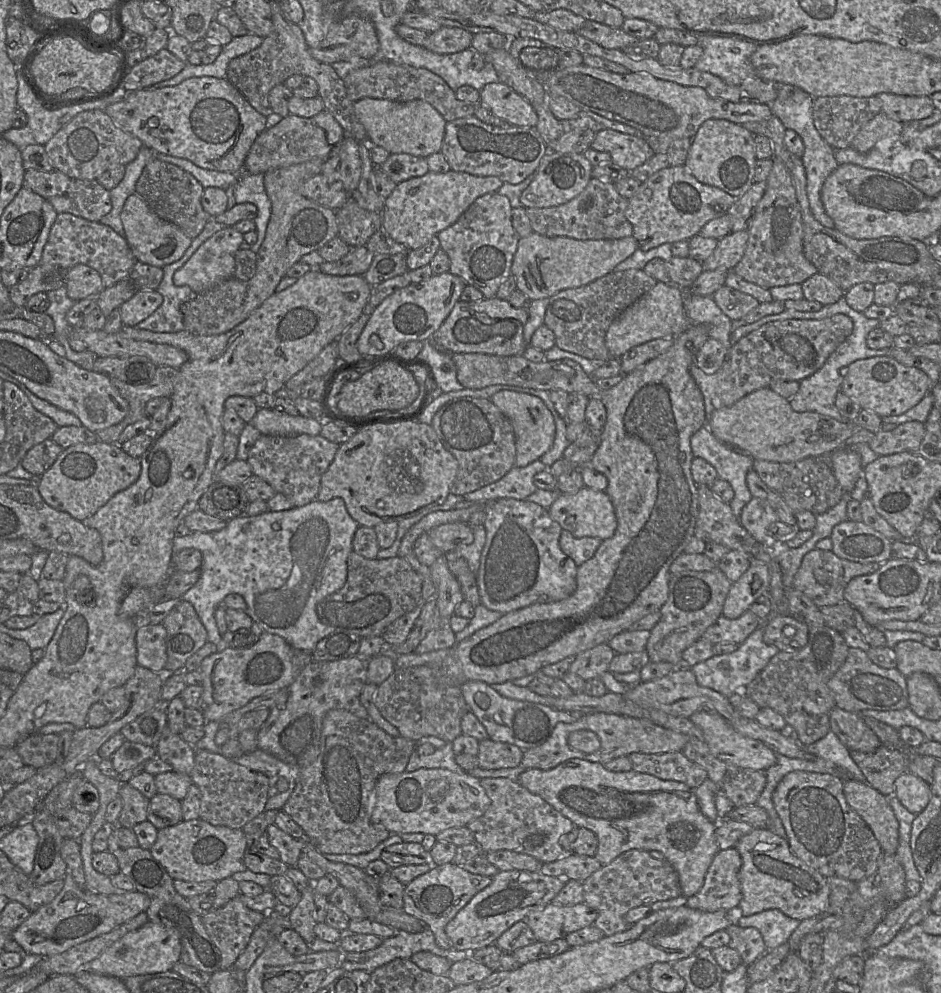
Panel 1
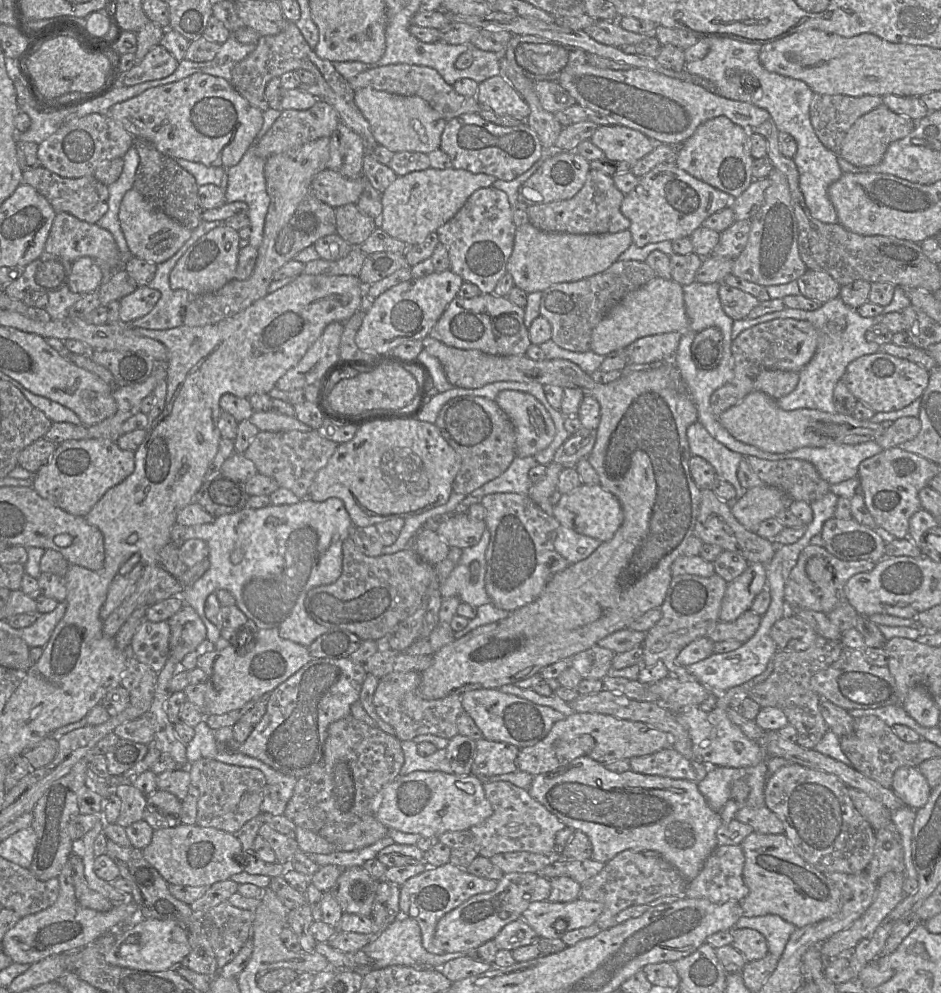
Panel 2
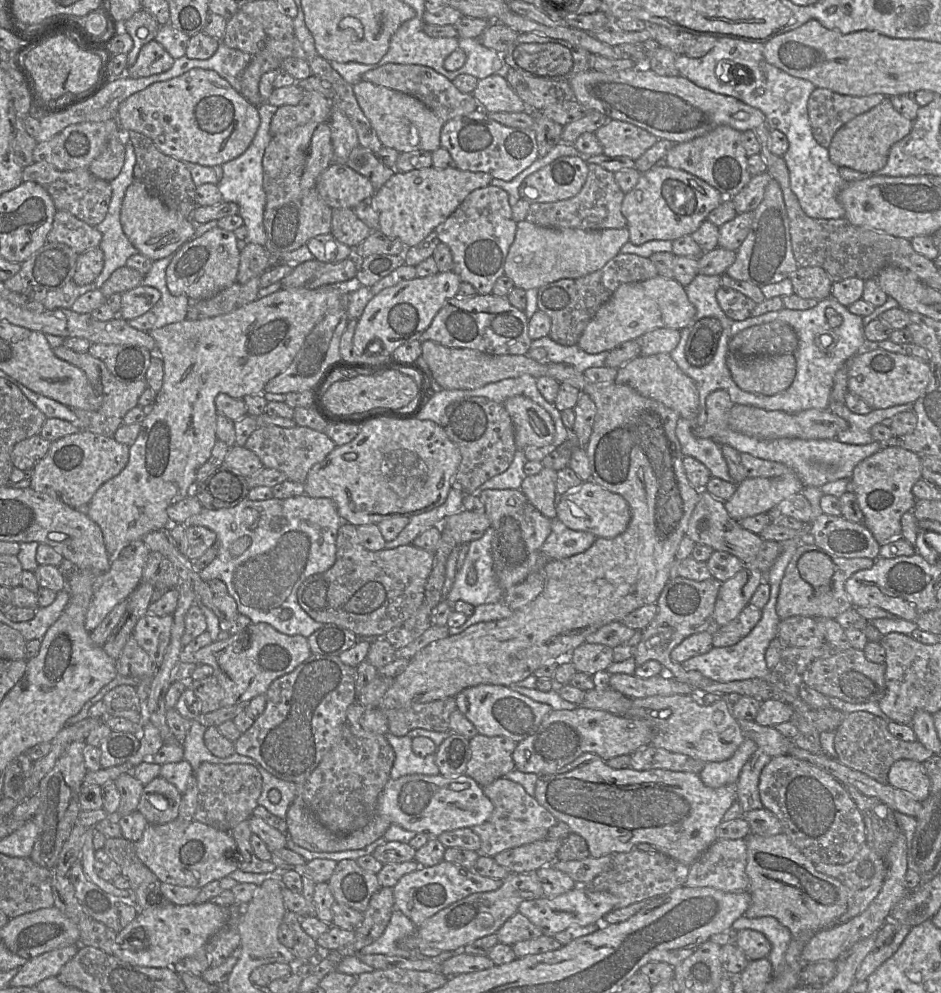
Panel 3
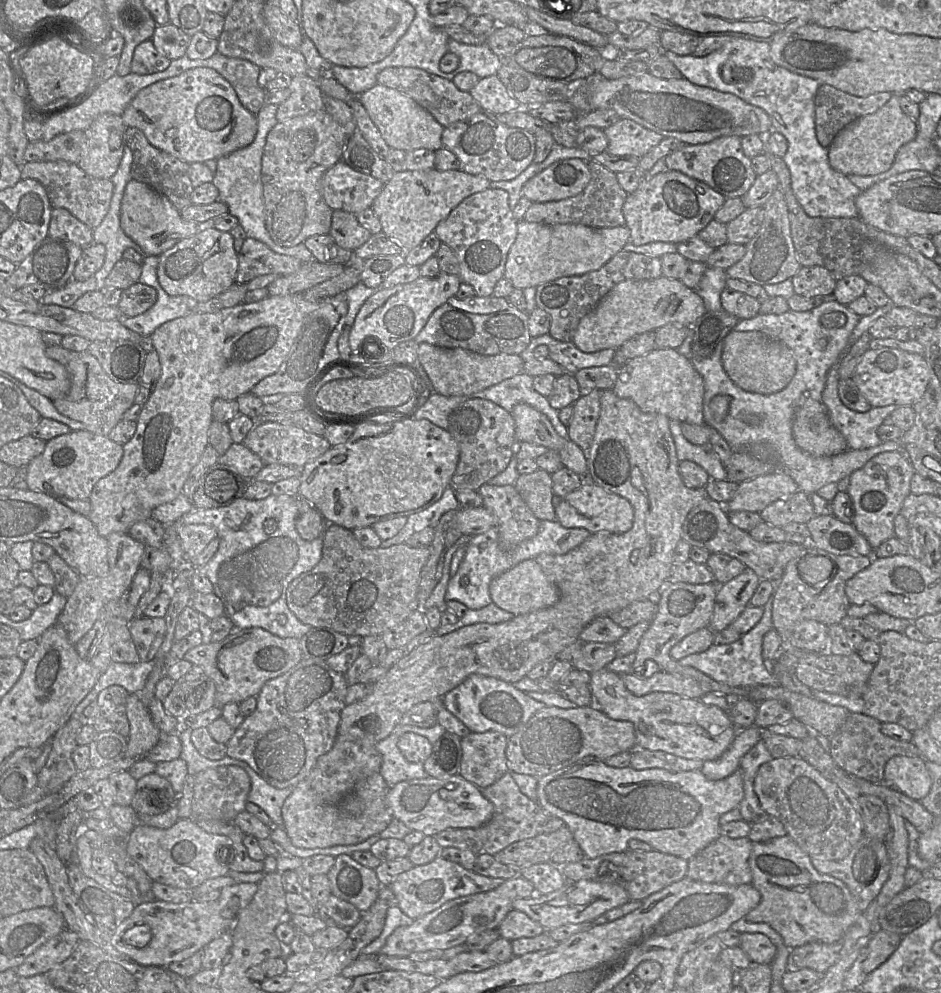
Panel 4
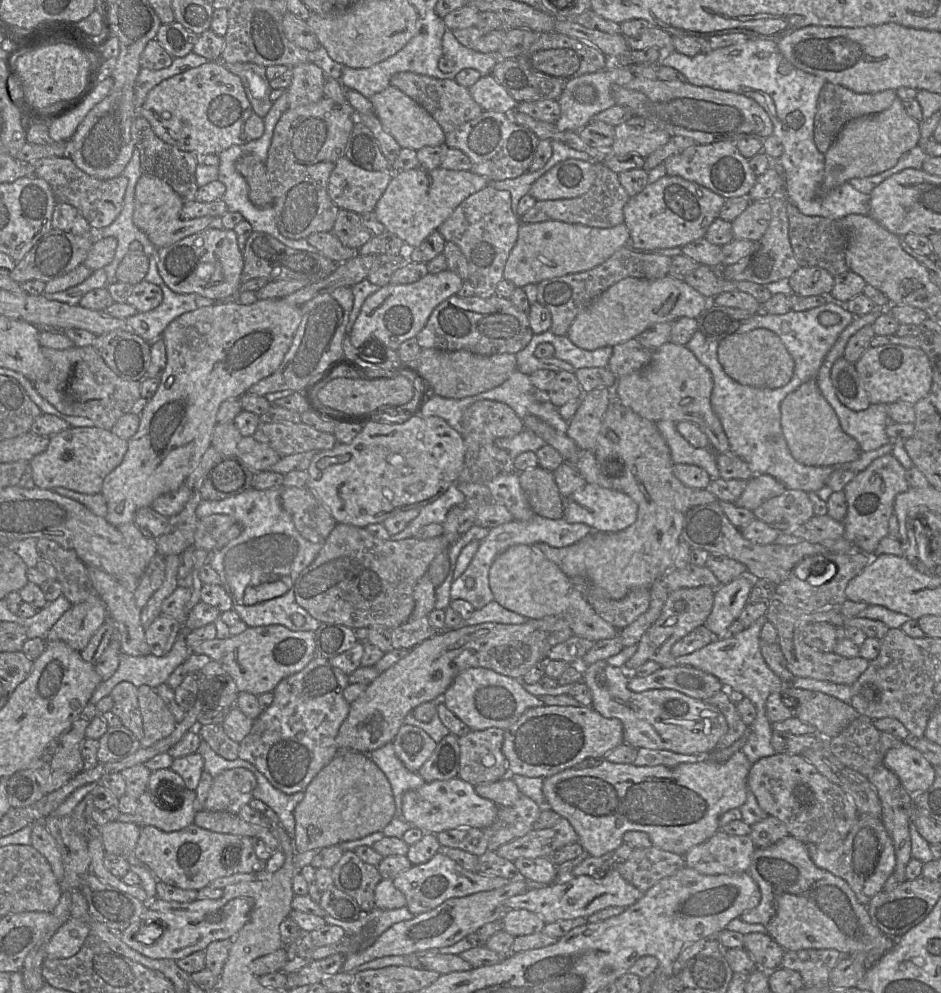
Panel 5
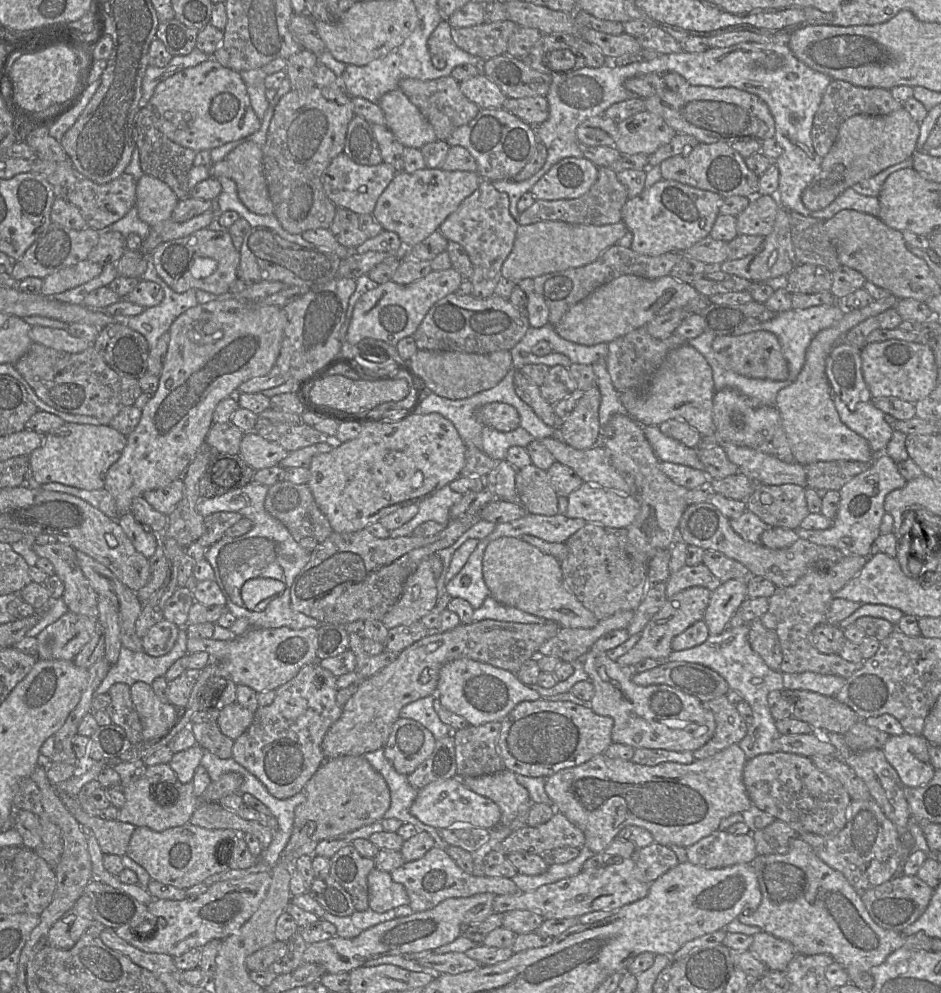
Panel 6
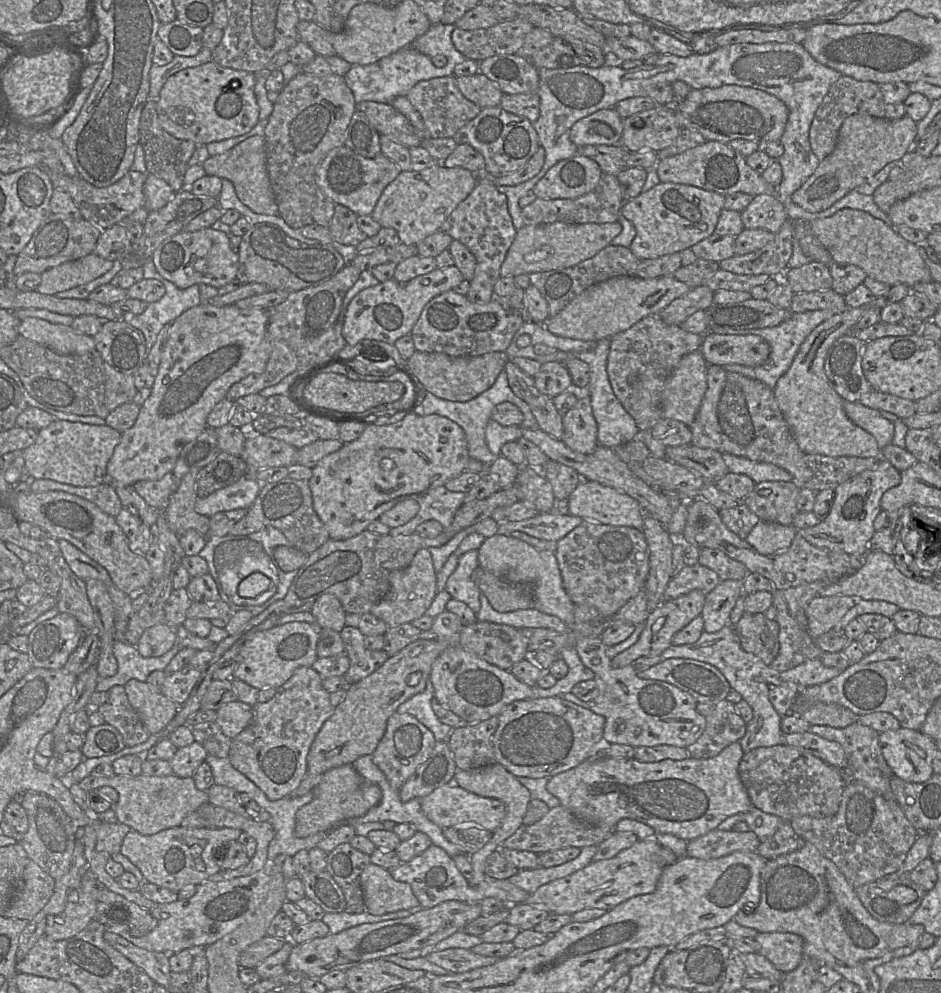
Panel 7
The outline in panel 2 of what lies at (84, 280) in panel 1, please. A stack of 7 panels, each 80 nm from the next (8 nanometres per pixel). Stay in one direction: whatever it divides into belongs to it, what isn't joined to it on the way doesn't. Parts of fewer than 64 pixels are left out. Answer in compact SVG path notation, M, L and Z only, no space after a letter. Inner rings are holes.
M82 257L72 263L68 282L68 287L72 292L86 295L97 292L101 285L102 271L93 259Z

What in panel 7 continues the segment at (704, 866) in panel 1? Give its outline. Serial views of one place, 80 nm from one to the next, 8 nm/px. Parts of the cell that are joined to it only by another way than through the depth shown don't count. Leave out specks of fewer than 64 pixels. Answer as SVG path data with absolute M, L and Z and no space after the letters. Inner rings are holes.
M736 742L710 759L665 759L643 763L635 758L591 757L576 767L550 777L546 790L559 799L560 805L587 823L615 830L618 821L629 818L652 827L656 833L671 834L689 842L717 829L728 817L755 808L739 776L743 755L740 744Z

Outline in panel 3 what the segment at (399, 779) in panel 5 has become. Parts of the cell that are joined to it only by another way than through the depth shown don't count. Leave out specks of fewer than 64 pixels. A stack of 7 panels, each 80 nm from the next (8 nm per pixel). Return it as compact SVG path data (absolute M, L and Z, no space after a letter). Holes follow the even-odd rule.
M390 732L384 735L395 752L395 760L391 768L390 779L396 780L409 774L439 774L435 753L420 757L413 752L413 738L409 735L395 736Z

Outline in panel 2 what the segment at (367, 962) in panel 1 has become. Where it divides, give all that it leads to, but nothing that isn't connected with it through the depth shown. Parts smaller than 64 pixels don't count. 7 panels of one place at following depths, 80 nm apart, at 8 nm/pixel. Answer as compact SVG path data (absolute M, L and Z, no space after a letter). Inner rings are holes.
M402 914L383 932L375 937L372 942L364 946L361 951L373 959L373 965L371 967L356 966L347 969L353 969L354 972L358 972L362 976L371 970L378 970L391 965L403 965L415 969L437 968L450 960L466 955L464 952L443 953L437 955L426 951L422 945L421 930L418 923L416 920Z

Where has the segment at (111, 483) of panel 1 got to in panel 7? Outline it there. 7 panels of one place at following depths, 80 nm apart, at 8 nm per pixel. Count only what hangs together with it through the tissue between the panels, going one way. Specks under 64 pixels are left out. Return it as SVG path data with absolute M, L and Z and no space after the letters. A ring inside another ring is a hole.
M56 420L38 431L37 440L23 450L25 466L36 479L53 480L75 487L95 487L107 481L107 465L122 434L108 425Z

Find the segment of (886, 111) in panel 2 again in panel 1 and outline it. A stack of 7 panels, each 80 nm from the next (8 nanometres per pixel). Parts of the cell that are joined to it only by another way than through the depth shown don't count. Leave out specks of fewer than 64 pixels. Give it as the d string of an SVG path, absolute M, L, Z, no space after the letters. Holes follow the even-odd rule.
M880 112L859 131L850 147L853 147L858 152L866 153L880 139L888 135L901 133L905 126L906 123L893 120L883 112Z

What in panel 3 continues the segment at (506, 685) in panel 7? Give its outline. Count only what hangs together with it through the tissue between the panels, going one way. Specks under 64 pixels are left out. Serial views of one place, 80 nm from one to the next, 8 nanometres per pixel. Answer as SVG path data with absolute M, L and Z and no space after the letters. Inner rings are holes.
M480 684L469 687L455 696L457 709L484 736L504 736L518 743L532 735L552 707L520 694L504 685Z

